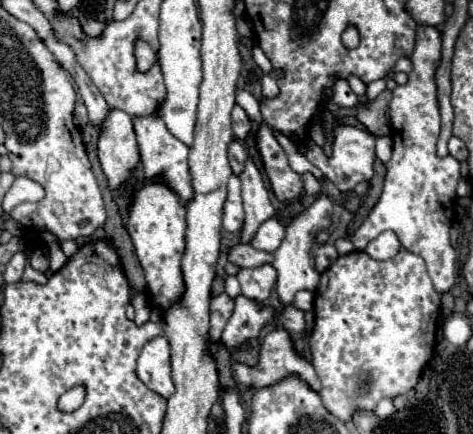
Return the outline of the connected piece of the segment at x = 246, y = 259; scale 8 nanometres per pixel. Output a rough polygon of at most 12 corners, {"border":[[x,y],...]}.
{"border":[[237,245],[229,259],[239,267],[257,269],[273,263],[273,255],[251,245]]}

